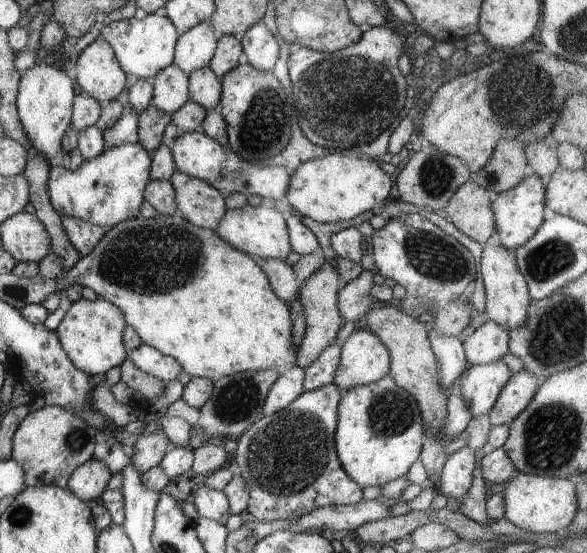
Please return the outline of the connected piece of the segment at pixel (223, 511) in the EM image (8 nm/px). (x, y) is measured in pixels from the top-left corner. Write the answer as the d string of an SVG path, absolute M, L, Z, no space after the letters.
M206 485L194 493L193 506L200 517L212 519L219 524L226 525L232 515L230 503L222 491L209 489Z

